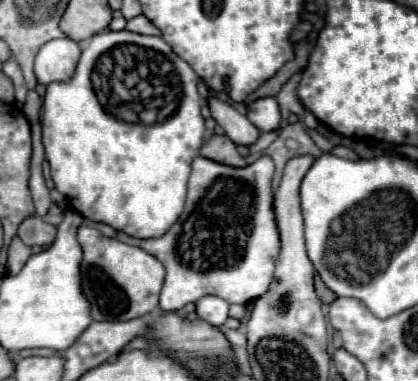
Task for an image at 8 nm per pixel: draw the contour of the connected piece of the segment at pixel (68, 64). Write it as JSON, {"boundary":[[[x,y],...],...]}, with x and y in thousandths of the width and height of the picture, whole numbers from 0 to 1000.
{"boundary":[[[165,97],[112,108],[84,150],[84,197],[98,223],[160,213],[184,171],[194,129]]]}

